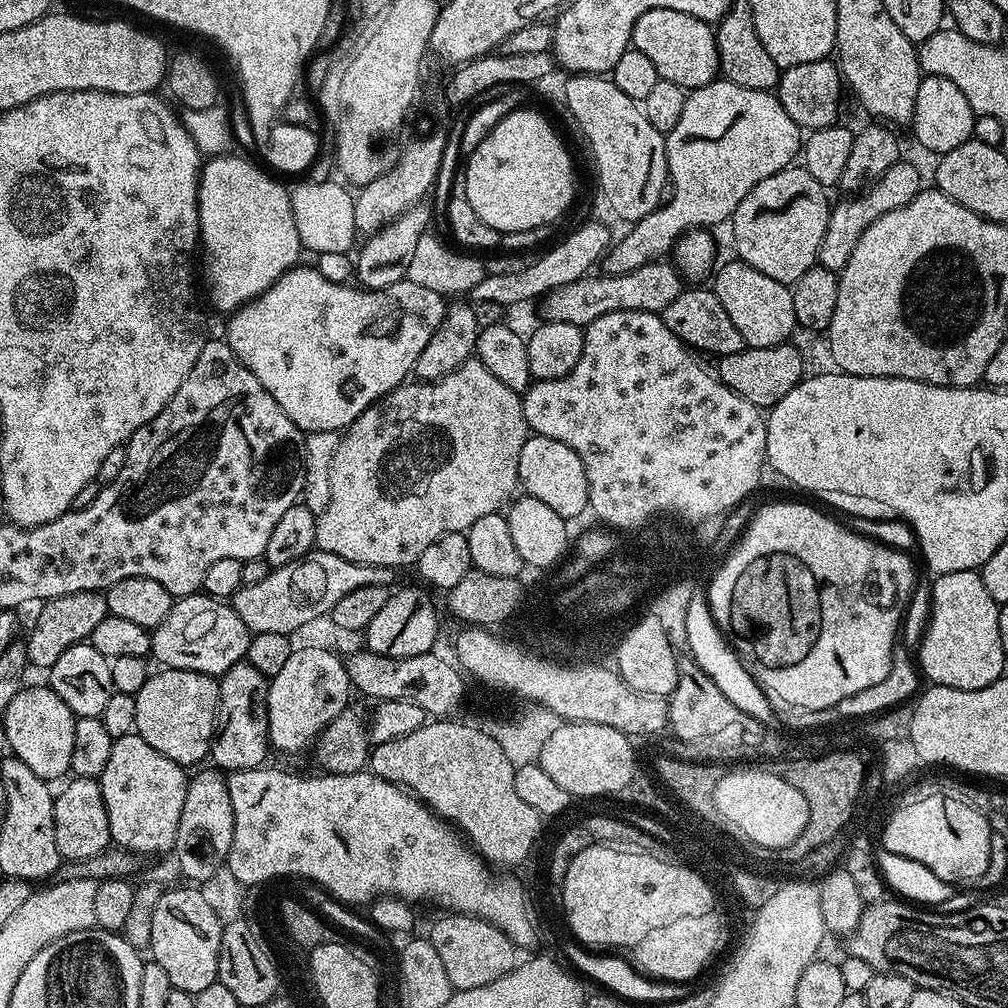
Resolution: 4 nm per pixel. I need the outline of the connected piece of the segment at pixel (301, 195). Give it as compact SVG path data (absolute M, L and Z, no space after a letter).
M309 179L306 184L300 184L291 189L290 197L294 226L298 228L298 238L305 249L313 254L347 253L352 239L358 236L354 222L354 196L343 183L335 184L335 179L316 182Z

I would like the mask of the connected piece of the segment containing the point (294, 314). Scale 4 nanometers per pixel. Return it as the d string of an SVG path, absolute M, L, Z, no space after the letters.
M304 267L291 268L258 298L254 298L250 303L242 305L231 313L227 317L228 333L226 333L226 339L230 350L234 350L238 359L252 371L254 378L258 378L258 382L262 382L262 386L266 386L270 398L274 398L274 402L278 402L278 406L284 411L286 418L290 418L290 422L294 422L294 426L298 426L301 432L305 434L310 432L340 432L354 423L374 401L381 400L387 392L393 392L398 385L405 383L413 375L418 362L418 354L422 354L422 350L426 350L426 342L430 340L434 330L442 322L446 311L446 300L440 293L434 290L426 290L426 286L418 286L418 282L407 278L394 282L394 286L386 286L382 290L365 290L348 282L342 284L330 282L330 278L323 276L319 267Z

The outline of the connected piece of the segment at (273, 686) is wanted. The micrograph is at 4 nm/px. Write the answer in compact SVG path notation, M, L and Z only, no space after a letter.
M297 647L286 658L278 674L270 678L268 686L268 742L273 749L285 748L288 752L300 752L311 745L343 708L349 707L350 681L343 659L339 660L328 648Z

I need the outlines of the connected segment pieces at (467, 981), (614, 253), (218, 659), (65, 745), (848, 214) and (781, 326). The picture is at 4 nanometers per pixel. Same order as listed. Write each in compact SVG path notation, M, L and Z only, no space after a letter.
M463 912L440 914L433 922L432 929L426 932L426 939L434 946L456 990L474 990L478 986L486 986L512 971L518 963L517 945L512 943L505 932L498 930L498 926L489 920L466 916Z
M723 78L711 80L706 86L701 88L693 88L684 97L684 105L682 106L682 114L679 115L678 122L674 128L666 134L664 142L666 150L666 158L668 159L668 179L670 181L670 195L666 202L661 203L660 207L655 208L650 214L646 214L646 218L635 221L631 225L632 232L628 232L624 237L617 239L615 243L609 247L608 251L602 257L602 272L606 276L617 276L618 274L626 274L630 270L638 270L638 266L646 266L652 261L667 257L673 251L673 248L687 232L693 229L711 229L711 224L720 224L731 217L732 212L738 206L738 202L742 202L742 198L746 198L746 194L750 194L750 190L754 190L754 186L758 186L758 182L762 182L762 178L770 178L770 174L778 174L782 169L789 167L793 163L792 160L801 155L802 152L802 129L794 122L794 118L790 118L790 114L786 114L786 110L782 106L779 96L771 91L763 92L762 90L750 90L746 86L738 86L734 82Z
M207 594L179 597L173 603L170 614L166 614L166 618L162 618L162 622L157 628L151 629L151 634L152 651L150 656L153 661L156 659L160 666L201 672L217 678L224 676L226 670L230 670L230 666L241 663L247 657L248 644L253 638L253 633L248 631L246 622L242 622L242 618L238 618L231 603L217 600L216 597Z
M25 686L10 698L10 706L6 706L2 713L2 731L8 739L11 755L26 762L39 780L55 782L59 776L69 775L70 754L74 751L74 726L78 717L66 702L62 702L62 698L58 698L52 687L43 687Z
M901 158L894 166L890 166L890 170L886 170L886 174L882 174L876 183L869 184L859 194L844 198L841 204L833 203L826 222L826 234L822 234L822 246L816 255L819 267L840 273L846 266L854 246L858 246L858 238L862 238L866 226L882 218L882 214L898 210L898 206L906 206L906 202L910 202L921 191L919 170L908 161L908 158Z
M732 258L729 264L715 269L714 291L718 302L730 314L730 322L738 326L738 334L742 334L745 345L750 348L778 346L789 339L798 325L794 318L794 298L789 285L774 282L774 278L766 278L762 270L754 270L754 266L744 263L739 258Z

